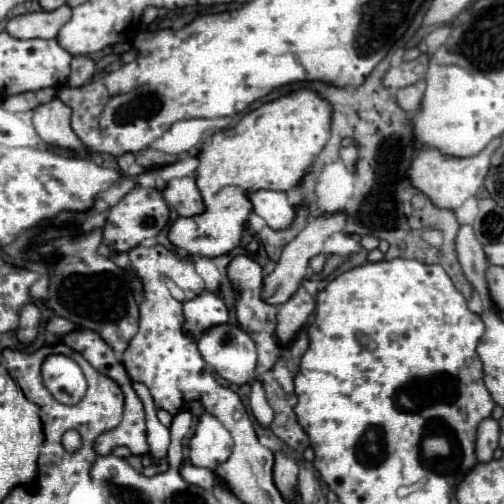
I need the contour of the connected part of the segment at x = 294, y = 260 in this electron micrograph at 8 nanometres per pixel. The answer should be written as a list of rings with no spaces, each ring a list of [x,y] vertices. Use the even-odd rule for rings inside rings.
[[[335,213],[335,215],[323,215],[323,217],[315,217],[307,223],[307,227],[291,241],[285,245],[283,253],[281,253],[281,259],[279,263],[275,265],[275,269],[265,277],[263,281],[263,291],[261,291],[261,299],[269,305],[281,305],[285,303],[297,289],[299,289],[299,283],[301,279],[307,279],[309,277],[309,261],[313,257],[317,257],[319,253],[323,253],[323,241],[337,233],[337,231],[343,231],[345,227],[345,213]]]

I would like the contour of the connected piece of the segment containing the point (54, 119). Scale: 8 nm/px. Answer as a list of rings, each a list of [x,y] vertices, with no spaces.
[[[53,97],[49,103],[43,103],[33,111],[33,127],[45,143],[65,149],[77,149],[81,147],[81,141],[73,133],[69,117],[71,109],[59,97]]]

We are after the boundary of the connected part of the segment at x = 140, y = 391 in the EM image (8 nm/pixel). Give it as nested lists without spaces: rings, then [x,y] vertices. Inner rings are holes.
[[[133,383],[139,399],[145,405],[145,413],[147,413],[147,445],[149,445],[149,457],[153,463],[159,463],[161,459],[165,459],[167,455],[167,447],[169,447],[169,429],[163,427],[157,419],[157,409],[153,405],[153,399],[149,395],[149,389],[141,383]]]

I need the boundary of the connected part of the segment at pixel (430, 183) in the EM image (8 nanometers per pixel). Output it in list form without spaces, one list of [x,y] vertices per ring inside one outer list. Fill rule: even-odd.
[[[499,137],[493,139],[479,155],[467,157],[467,159],[455,159],[455,157],[447,159],[437,149],[419,149],[419,153],[411,161],[405,175],[407,175],[409,183],[413,183],[413,187],[417,187],[421,193],[425,193],[435,207],[457,211],[465,203],[465,199],[473,197],[479,191],[479,187],[483,185],[483,179],[489,171],[489,159],[497,147],[499,147]]]

